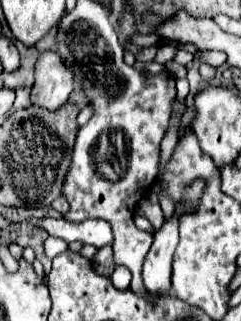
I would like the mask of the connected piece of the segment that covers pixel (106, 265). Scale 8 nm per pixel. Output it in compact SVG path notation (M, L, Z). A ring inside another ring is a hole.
M111 245L101 247L101 249L93 255L91 263L93 263L95 271L99 271L99 273L105 275L105 277L111 277L113 269L115 269L115 263L113 263L113 247L111 247Z

